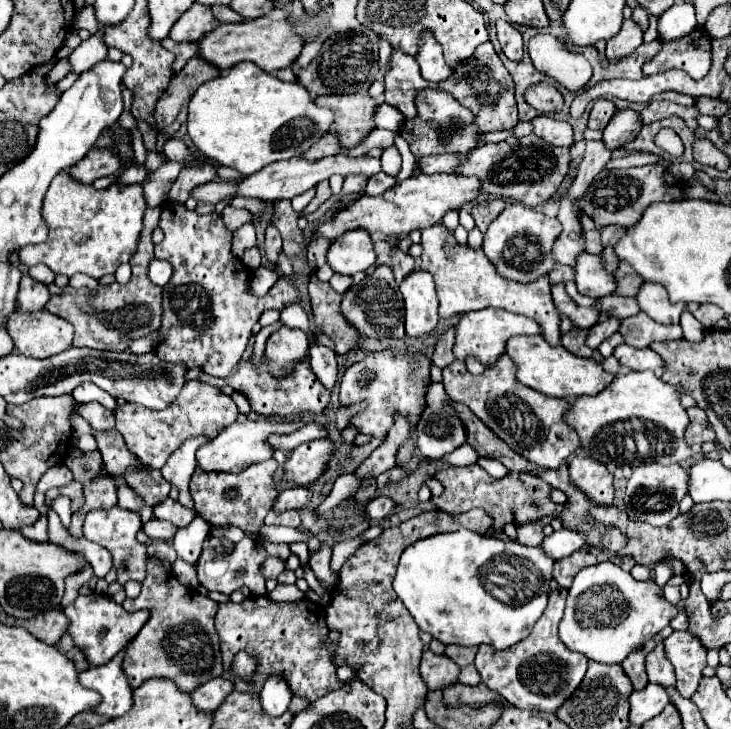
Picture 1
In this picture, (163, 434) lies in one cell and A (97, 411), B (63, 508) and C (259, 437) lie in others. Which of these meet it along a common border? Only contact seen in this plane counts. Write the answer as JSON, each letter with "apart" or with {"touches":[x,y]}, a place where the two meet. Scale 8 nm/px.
{"A":{"touches":[114,420]},"B":"apart","C":{"touches":[221,430]}}

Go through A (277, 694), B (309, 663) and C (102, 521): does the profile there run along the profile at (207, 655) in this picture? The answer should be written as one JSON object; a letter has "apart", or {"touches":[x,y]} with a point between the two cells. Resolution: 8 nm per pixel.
{"A":"apart","B":{"touches":[217,633]},"C":{"touches":[146,569]}}

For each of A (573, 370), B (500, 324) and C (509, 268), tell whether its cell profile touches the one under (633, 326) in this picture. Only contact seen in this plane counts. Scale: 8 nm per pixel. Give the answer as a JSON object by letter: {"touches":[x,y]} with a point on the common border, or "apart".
{"A":"apart","B":"apart","C":"apart"}

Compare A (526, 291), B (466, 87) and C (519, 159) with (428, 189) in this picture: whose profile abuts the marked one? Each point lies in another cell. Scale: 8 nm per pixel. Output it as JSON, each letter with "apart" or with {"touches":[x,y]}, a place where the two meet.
{"A":{"touches":[431,225]},"B":"apart","C":{"touches":[470,176]}}

